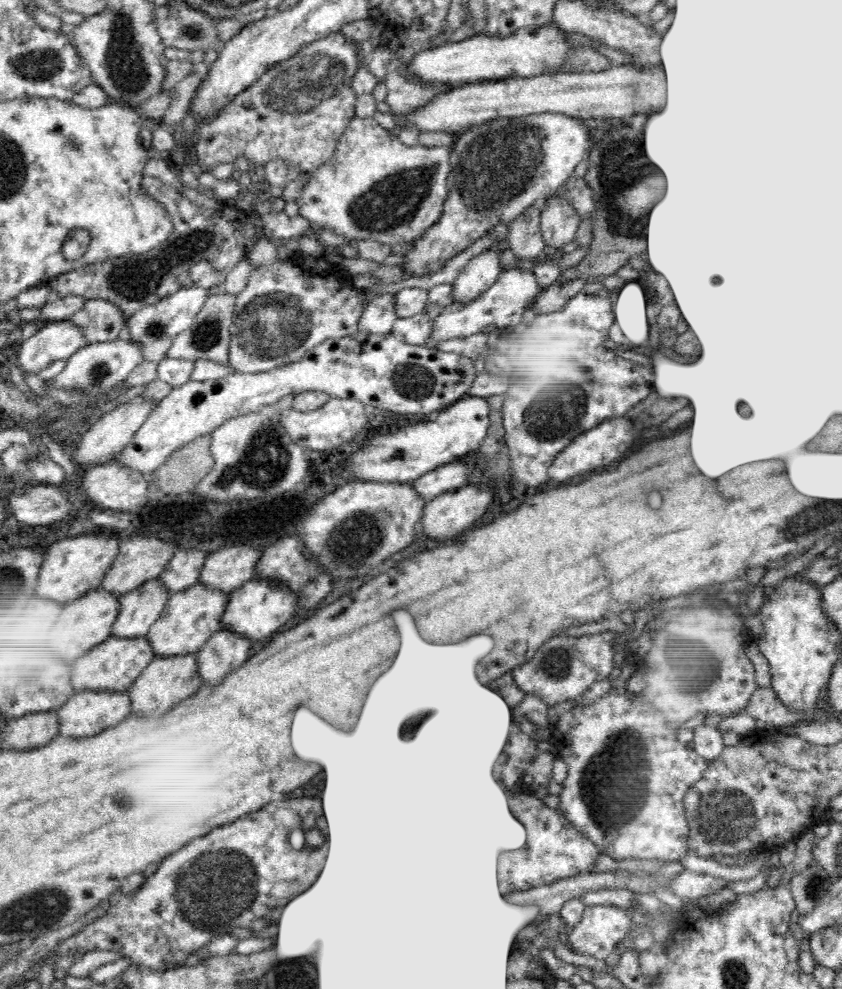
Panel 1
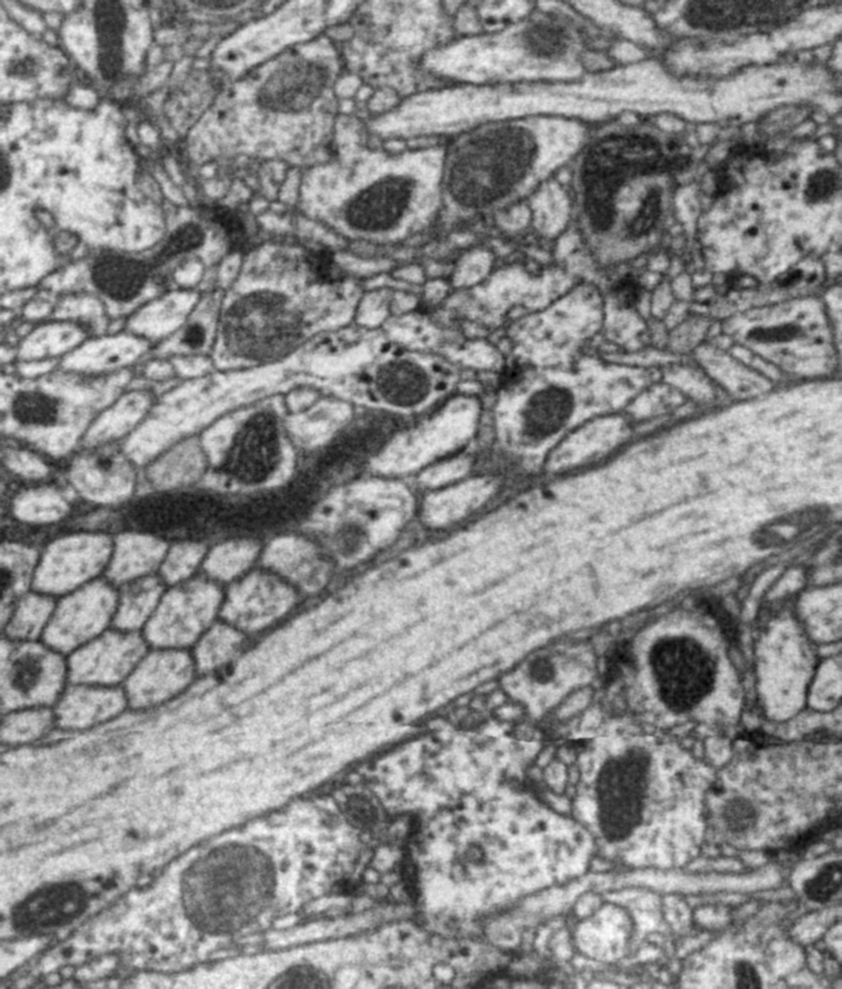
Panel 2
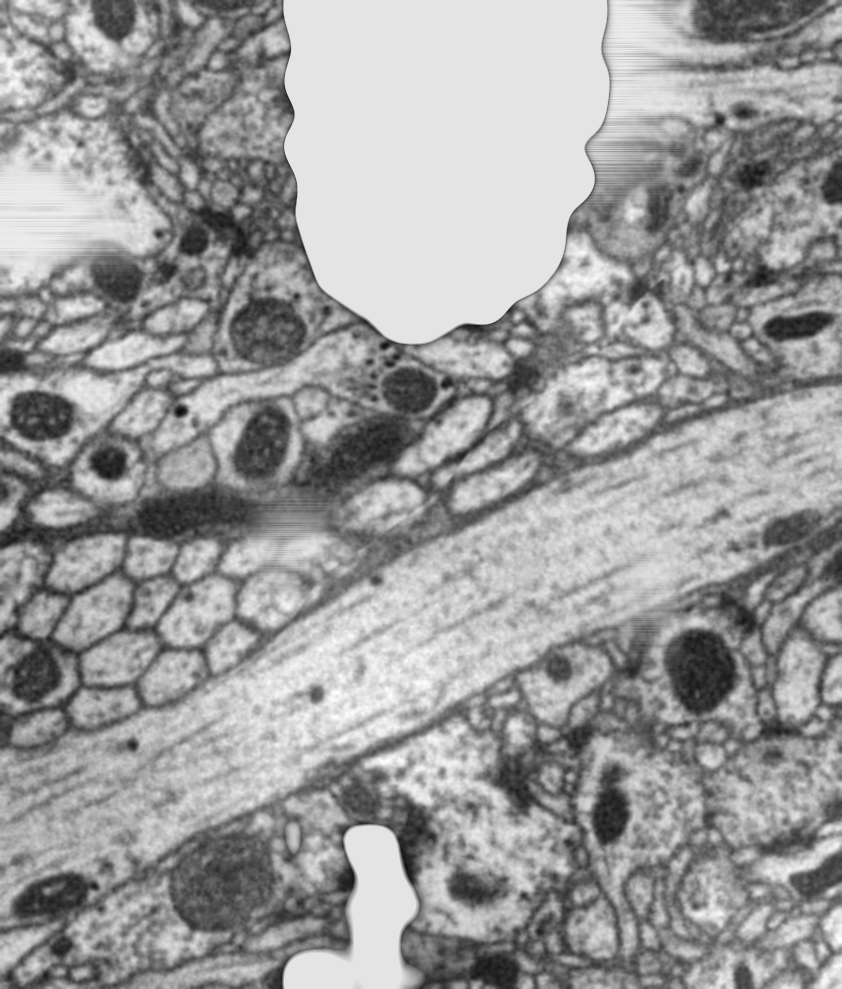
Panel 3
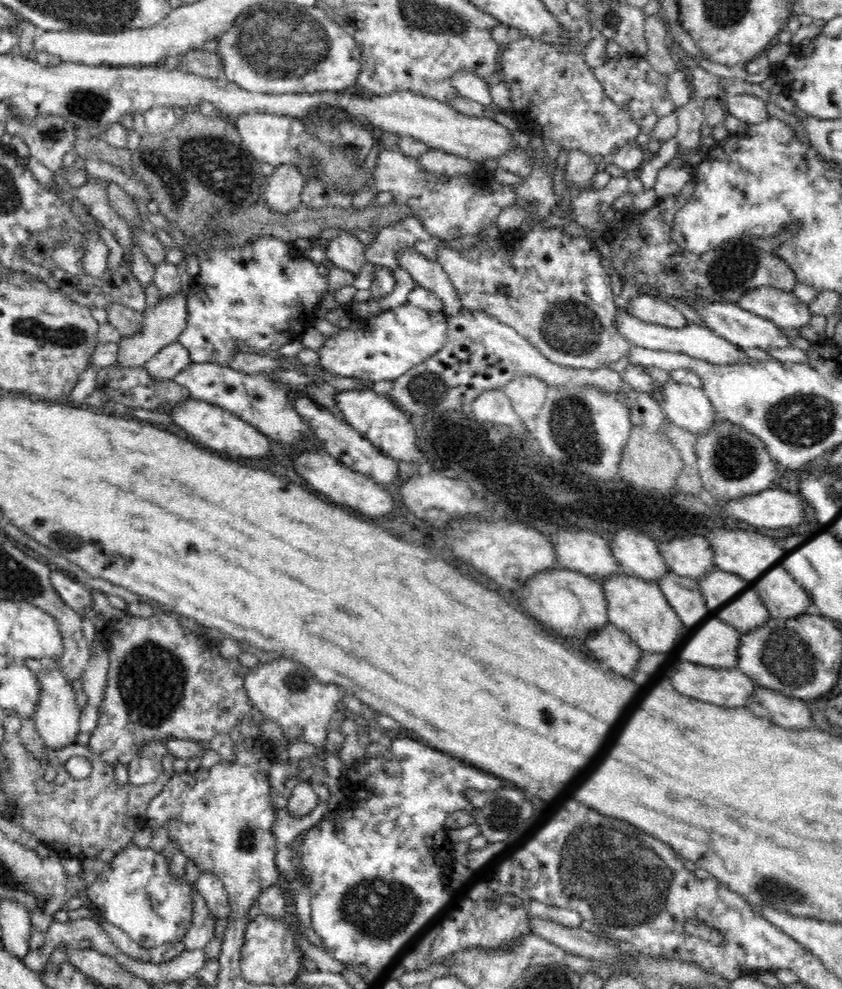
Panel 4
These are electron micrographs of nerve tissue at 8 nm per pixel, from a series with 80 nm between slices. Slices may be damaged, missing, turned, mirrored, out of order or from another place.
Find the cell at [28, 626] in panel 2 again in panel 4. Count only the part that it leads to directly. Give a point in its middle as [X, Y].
[782, 596]

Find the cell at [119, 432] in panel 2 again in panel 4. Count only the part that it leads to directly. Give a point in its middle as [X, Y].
[686, 407]

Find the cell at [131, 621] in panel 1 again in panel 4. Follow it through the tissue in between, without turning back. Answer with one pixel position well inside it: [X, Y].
[684, 596]

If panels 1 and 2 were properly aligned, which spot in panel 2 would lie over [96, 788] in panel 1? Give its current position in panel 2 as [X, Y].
[108, 788]

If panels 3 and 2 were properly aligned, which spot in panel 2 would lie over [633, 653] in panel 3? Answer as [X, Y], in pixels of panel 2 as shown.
[614, 659]

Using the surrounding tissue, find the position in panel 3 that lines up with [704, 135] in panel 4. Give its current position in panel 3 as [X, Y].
[135, 136]

